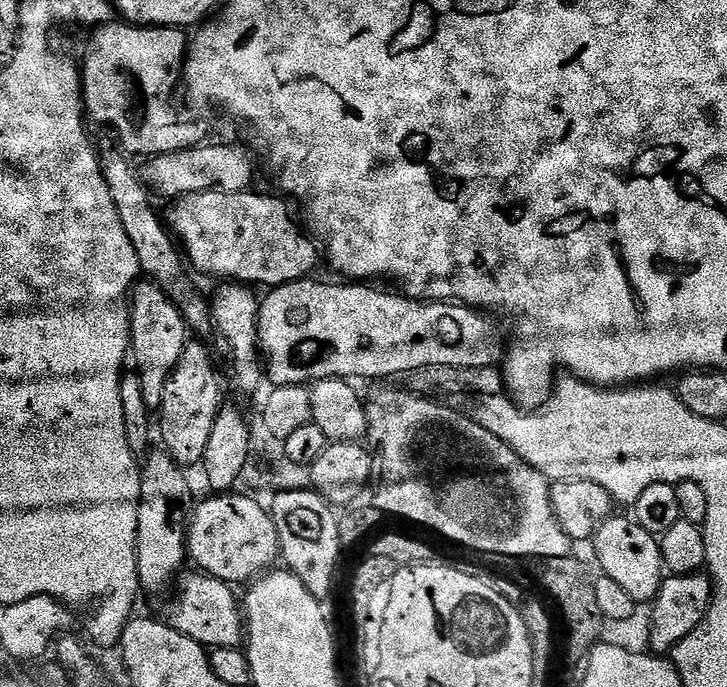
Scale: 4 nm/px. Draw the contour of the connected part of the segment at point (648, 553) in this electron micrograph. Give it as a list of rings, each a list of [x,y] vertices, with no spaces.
[[[613,514],[600,525],[594,537],[596,560],[600,563],[600,572],[609,576],[637,604],[644,604],[656,599],[658,590],[664,585],[666,569],[660,553],[660,541],[651,536],[635,519]]]

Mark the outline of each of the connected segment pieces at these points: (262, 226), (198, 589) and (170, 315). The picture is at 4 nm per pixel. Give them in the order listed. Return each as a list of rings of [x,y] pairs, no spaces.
[[[256,191],[199,192],[181,196],[173,203],[176,205],[169,210],[168,216],[166,212],[166,224],[171,235],[178,241],[187,263],[191,267],[193,264],[198,271],[205,272],[208,276],[224,276],[220,278],[227,278],[229,281],[239,282],[245,286],[265,284],[265,289],[268,290],[311,277],[315,273],[312,271],[316,268],[317,241],[305,231],[299,219],[296,221],[292,217],[287,199],[279,195],[263,196]]]
[[[199,570],[185,571],[174,585],[176,597],[168,604],[166,623],[178,634],[194,638],[202,647],[240,648],[246,640],[246,625],[241,601],[235,596],[233,585]]]
[[[140,282],[133,287],[130,297],[130,356],[136,365],[136,377],[142,382],[142,398],[149,410],[159,410],[162,394],[166,394],[166,382],[182,356],[182,350],[190,342],[190,329],[178,306],[168,297],[159,284]]]

